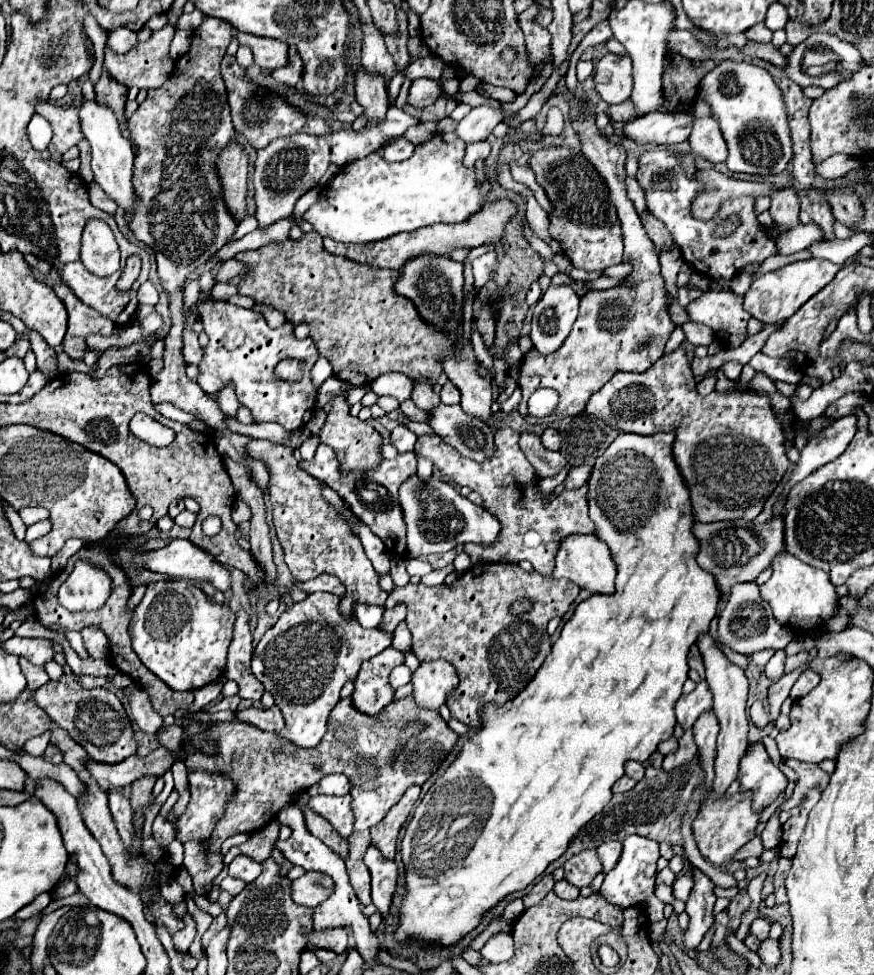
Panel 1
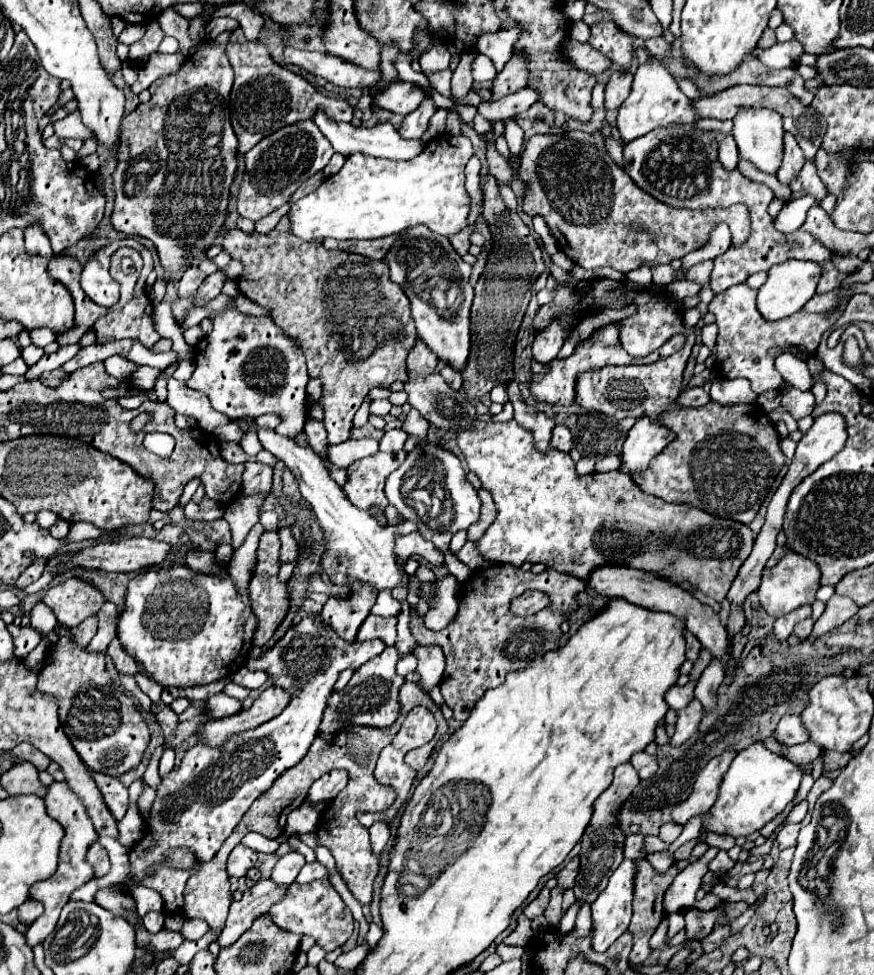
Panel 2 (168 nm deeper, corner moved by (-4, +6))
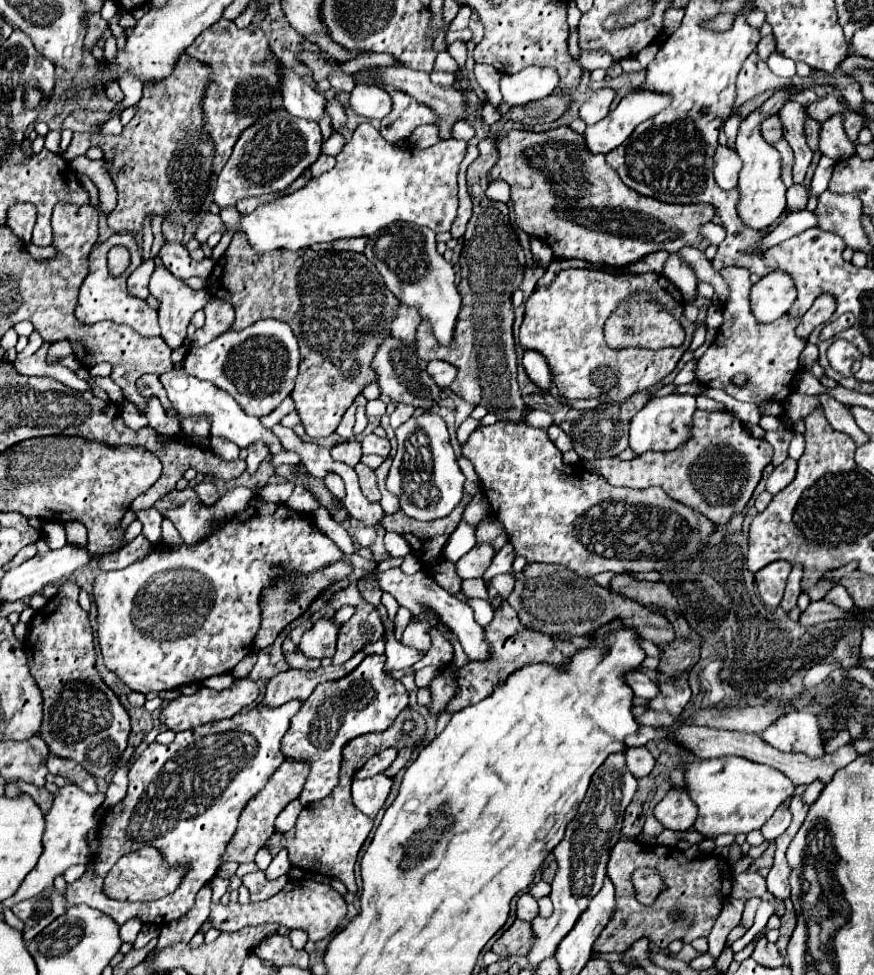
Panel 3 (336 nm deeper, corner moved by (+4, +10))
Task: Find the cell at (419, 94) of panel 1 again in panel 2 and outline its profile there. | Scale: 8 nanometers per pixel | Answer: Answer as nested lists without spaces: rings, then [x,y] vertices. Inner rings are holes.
[[[395,82],[395,84],[389,84],[389,86],[381,88],[379,92],[371,94],[371,98],[373,98],[373,104],[381,110],[389,110],[389,112],[407,116],[425,100],[425,94],[415,84]]]

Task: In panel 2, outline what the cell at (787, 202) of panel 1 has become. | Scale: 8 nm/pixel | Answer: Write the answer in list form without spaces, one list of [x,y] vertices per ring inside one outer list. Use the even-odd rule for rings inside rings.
[[[785,134],[783,136],[783,146],[785,146],[785,154],[783,154],[783,164],[777,172],[777,178],[783,182],[783,184],[789,184],[791,178],[797,176],[797,172],[801,170],[803,162],[805,162],[805,156],[803,152],[799,150],[795,138],[791,134]]]

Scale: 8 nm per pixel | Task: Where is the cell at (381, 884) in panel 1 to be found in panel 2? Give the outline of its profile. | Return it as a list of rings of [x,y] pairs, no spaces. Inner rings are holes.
[[[375,822],[371,828],[371,846],[373,846],[373,852],[375,856],[381,854],[381,850],[385,848],[387,840],[389,840],[389,824],[387,822]]]

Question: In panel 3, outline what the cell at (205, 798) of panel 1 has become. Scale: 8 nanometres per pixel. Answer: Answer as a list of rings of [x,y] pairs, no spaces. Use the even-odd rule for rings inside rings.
[[[291,700],[279,708],[257,704],[233,718],[183,730],[169,746],[151,742],[129,770],[125,800],[103,814],[99,830],[99,840],[103,842],[99,852],[91,858],[87,872],[75,884],[69,884],[65,896],[57,894],[53,888],[11,908],[11,912],[25,922],[25,940],[31,940],[47,924],[61,916],[65,912],[65,904],[87,904],[105,912],[117,924],[123,924],[133,916],[141,916],[143,922],[165,926],[171,920],[185,916],[195,904],[195,894],[217,872],[225,842],[229,842],[231,834],[237,830],[241,810],[259,790],[265,788],[273,772],[285,762],[281,740],[289,730],[291,718],[301,706],[303,700]],[[145,844],[161,848],[171,864],[191,862],[193,870],[181,880],[173,894],[159,900],[121,902],[105,896],[103,880],[113,864],[127,852],[139,850]]]

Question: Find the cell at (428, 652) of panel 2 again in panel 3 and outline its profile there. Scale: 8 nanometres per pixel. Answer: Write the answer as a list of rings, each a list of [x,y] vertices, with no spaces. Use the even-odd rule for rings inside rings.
[[[411,618],[409,626],[403,632],[401,644],[417,648],[421,654],[427,654],[431,648],[431,638],[429,638],[429,624],[427,622],[415,622],[415,618]]]

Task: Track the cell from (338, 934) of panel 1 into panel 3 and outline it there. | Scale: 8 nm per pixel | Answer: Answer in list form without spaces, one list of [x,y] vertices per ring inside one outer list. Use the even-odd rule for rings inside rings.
[[[309,878],[303,880],[289,880],[285,884],[285,888],[261,902],[249,902],[249,904],[229,904],[223,906],[219,904],[211,904],[211,922],[213,928],[221,930],[221,932],[235,932],[243,926],[261,926],[261,924],[281,924],[287,928],[301,928],[309,934],[311,942],[319,942],[327,936],[333,936],[335,930],[339,928],[339,924],[343,922],[347,912],[347,904],[345,900],[331,888],[331,884],[323,884],[323,882],[315,882]]]

